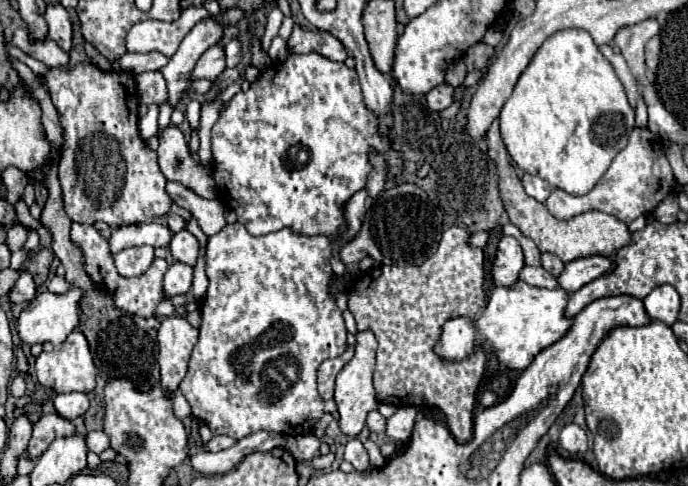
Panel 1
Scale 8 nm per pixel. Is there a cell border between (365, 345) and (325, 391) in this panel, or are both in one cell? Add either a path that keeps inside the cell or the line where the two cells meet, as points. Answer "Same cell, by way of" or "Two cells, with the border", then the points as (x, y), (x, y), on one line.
Two cells, with the border (333, 398), (336, 377), (338, 376), (338, 373), (340, 373), (340, 371), (342, 370), (342, 367), (351, 359), (352, 349)

